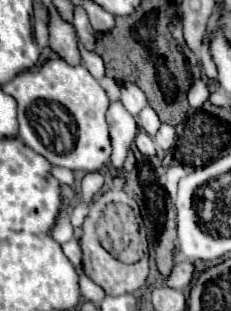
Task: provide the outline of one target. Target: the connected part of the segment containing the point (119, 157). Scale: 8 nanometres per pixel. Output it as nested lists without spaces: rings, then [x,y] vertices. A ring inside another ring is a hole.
[[[121,103],[109,105],[107,123],[109,123],[109,137],[111,137],[111,147],[113,147],[111,165],[121,173],[125,165],[125,157],[137,135],[137,123],[133,115]]]

